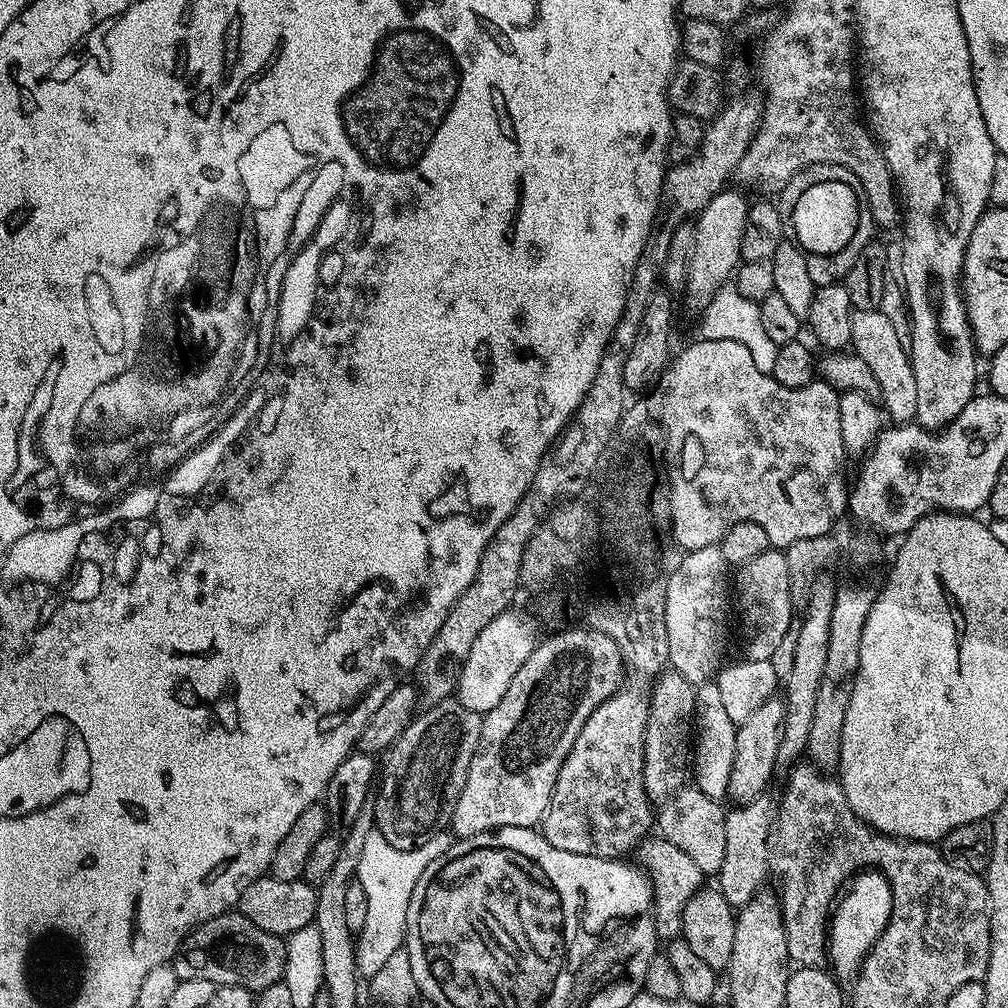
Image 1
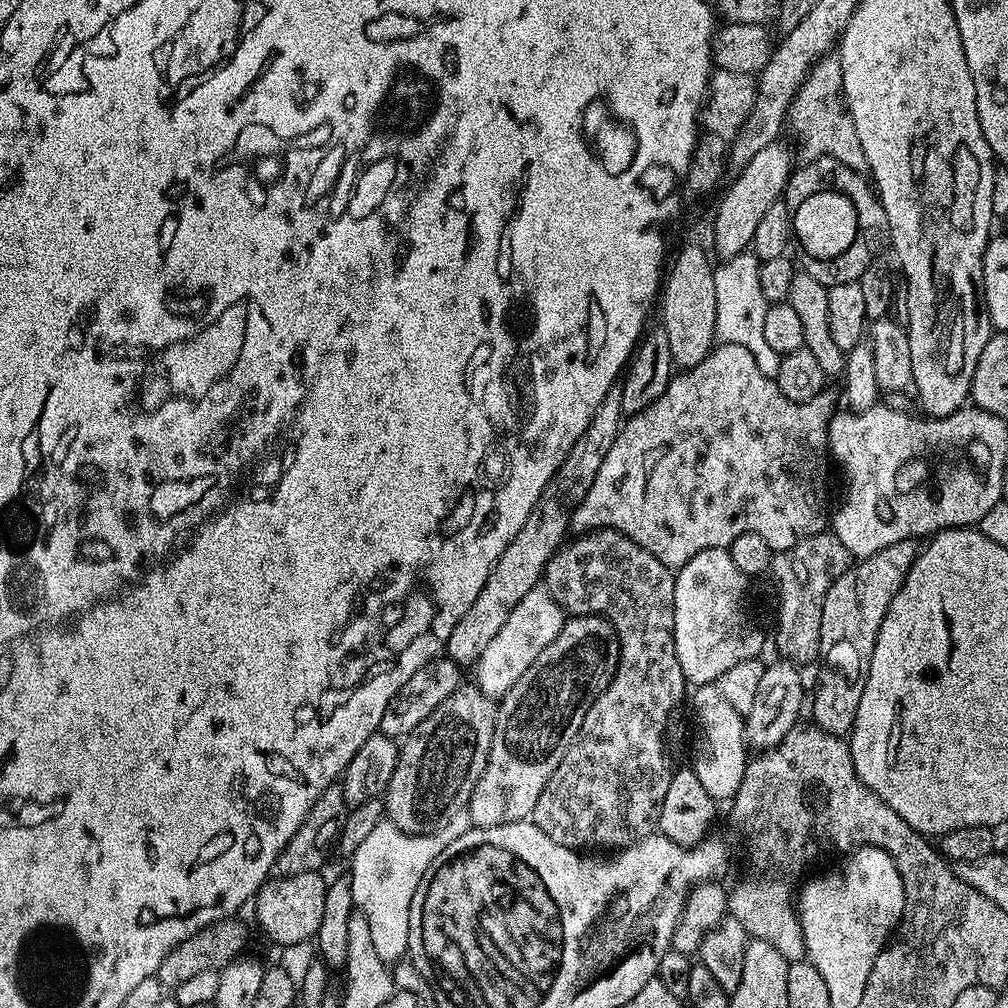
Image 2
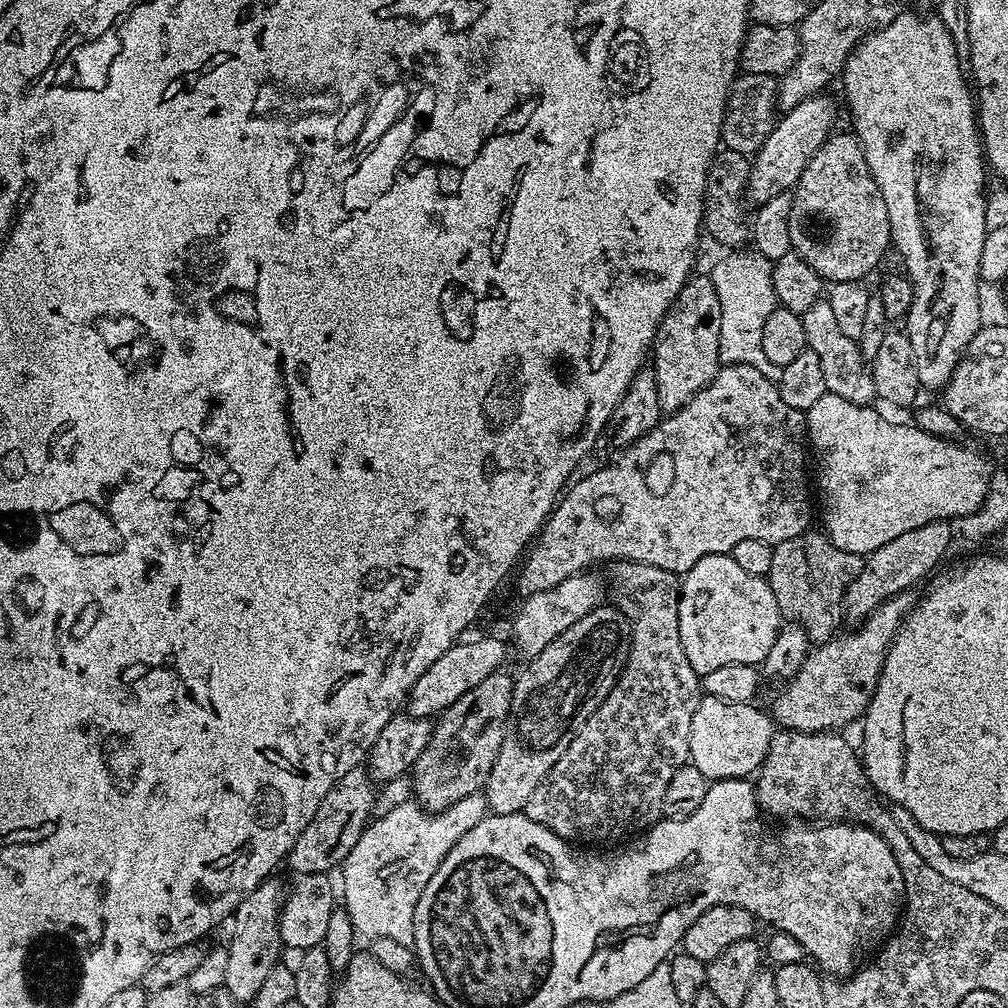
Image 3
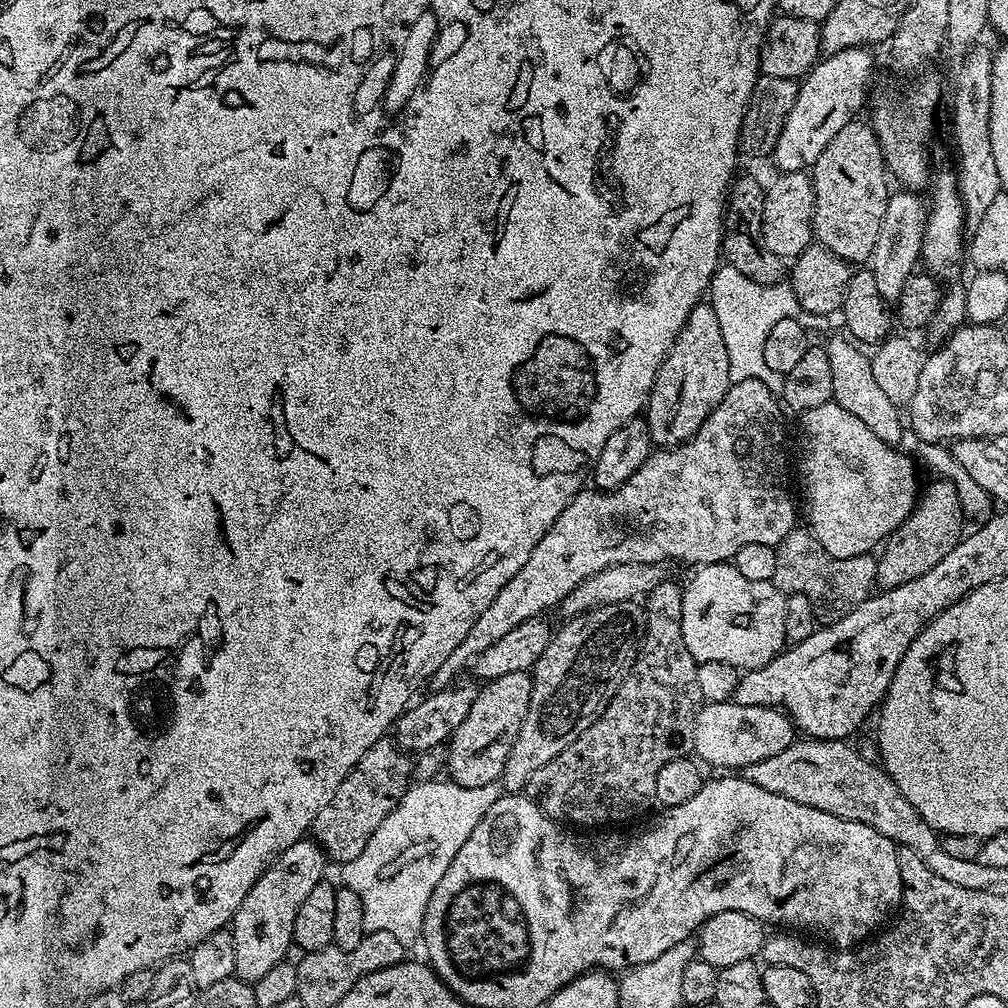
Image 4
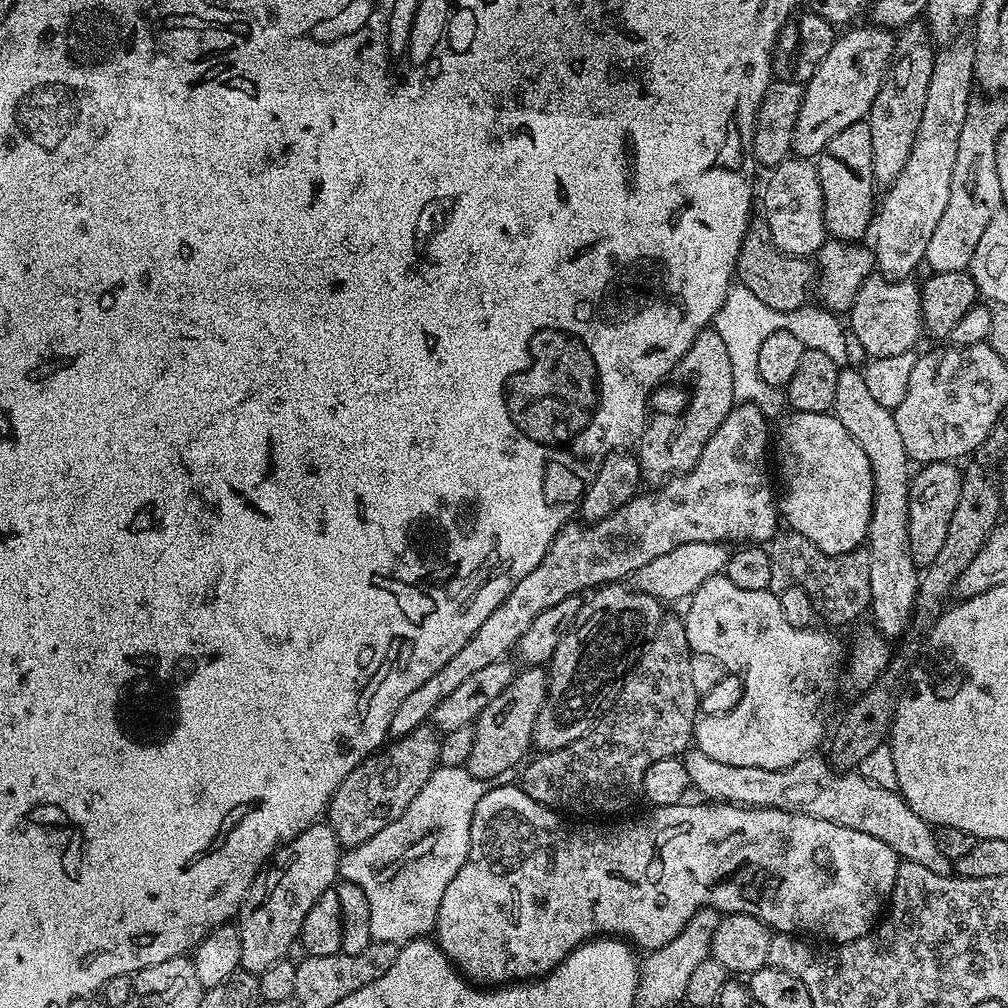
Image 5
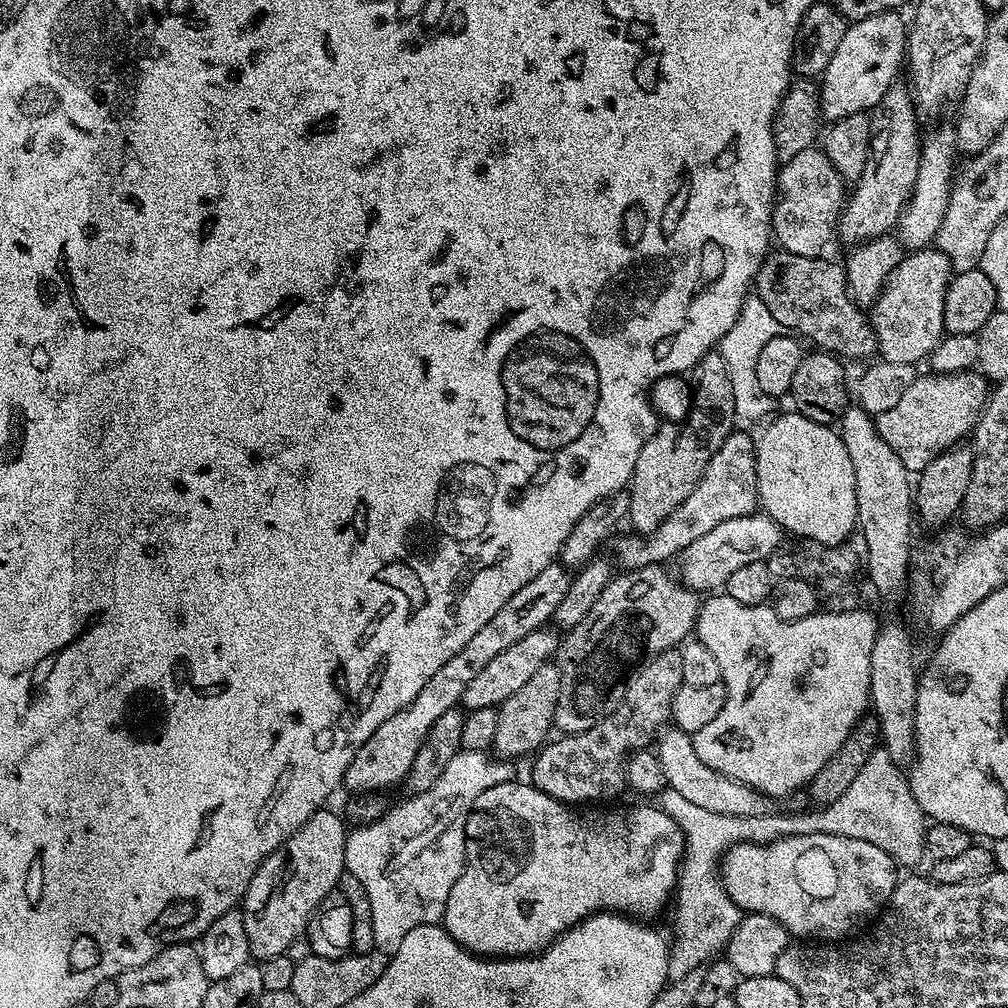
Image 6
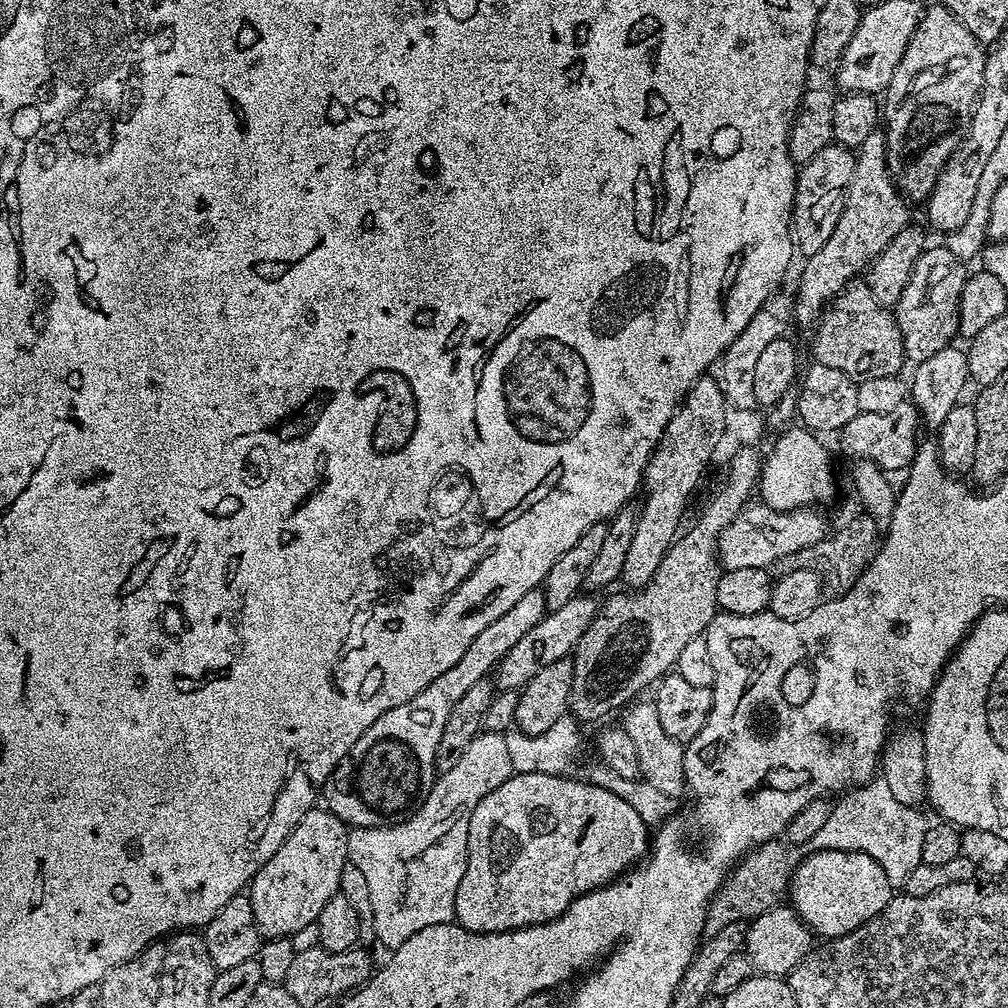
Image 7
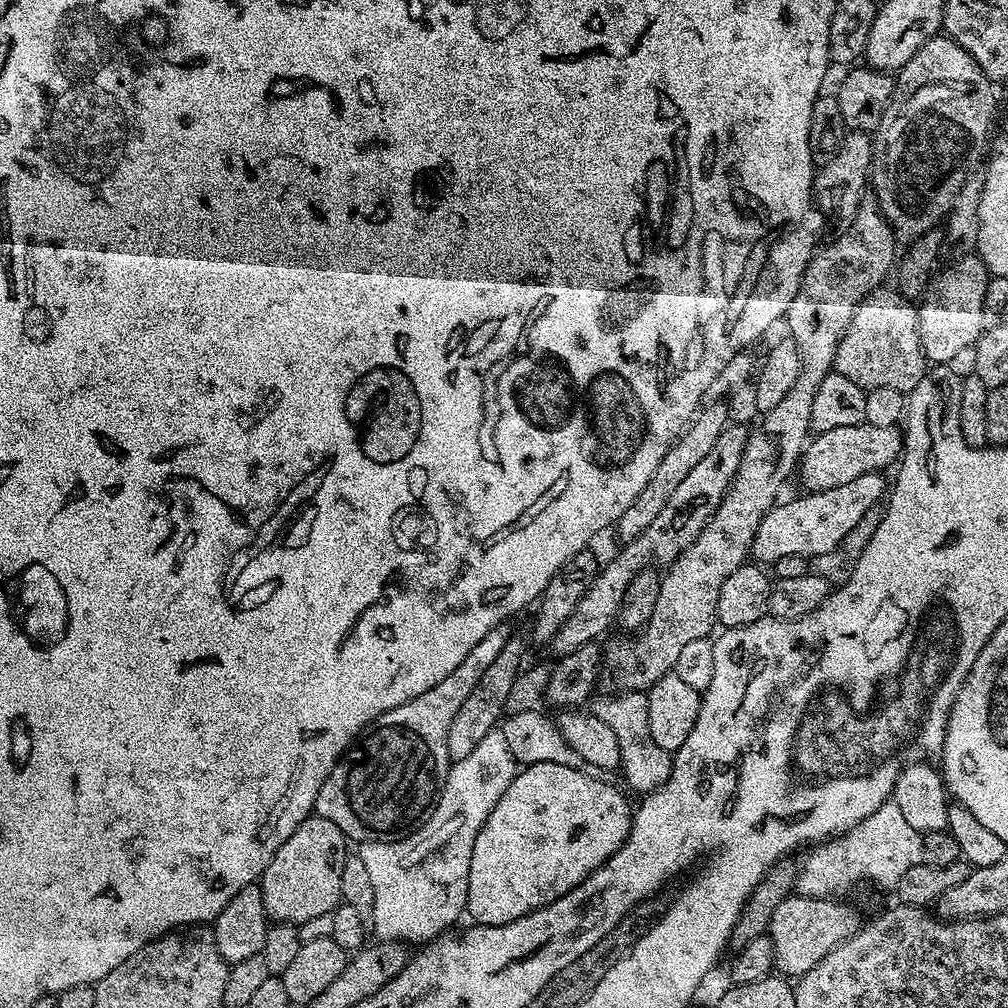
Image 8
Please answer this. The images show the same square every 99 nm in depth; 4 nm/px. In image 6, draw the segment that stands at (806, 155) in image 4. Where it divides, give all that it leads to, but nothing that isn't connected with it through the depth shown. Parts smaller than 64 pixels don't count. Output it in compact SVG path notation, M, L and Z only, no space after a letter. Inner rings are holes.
M883 12L870 18L849 23L830 66L819 77L820 116L825 121L841 120L850 114L871 113L872 107L882 102L882 94L897 83L906 60L906 24L900 21L901 13Z

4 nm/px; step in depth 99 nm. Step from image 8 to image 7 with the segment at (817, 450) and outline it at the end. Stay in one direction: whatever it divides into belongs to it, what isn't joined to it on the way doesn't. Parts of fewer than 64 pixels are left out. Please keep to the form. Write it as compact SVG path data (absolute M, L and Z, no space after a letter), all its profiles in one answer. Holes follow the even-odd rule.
M905 402L902 406L890 410L890 414L866 414L859 412L851 422L838 433L840 448L846 455L852 456L853 461L873 460L879 468L889 474L903 473L916 457L918 439L916 435L922 429L920 413L915 404Z

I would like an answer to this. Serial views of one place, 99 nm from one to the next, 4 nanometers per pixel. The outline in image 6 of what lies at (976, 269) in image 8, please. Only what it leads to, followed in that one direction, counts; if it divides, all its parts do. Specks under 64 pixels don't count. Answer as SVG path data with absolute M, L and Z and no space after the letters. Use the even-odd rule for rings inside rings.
M935 246L909 251L898 262L870 309L879 359L919 365L920 360L927 361L931 357L946 335L942 306L953 275L950 262Z

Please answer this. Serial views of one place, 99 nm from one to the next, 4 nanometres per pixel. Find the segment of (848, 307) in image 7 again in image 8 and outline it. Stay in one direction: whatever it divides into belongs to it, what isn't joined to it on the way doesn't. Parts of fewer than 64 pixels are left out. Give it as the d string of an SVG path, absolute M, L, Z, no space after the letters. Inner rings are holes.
M888 287L873 292L856 307L832 366L842 378L850 378L862 389L889 388L907 394L922 382L926 371L918 334L918 308L895 287Z

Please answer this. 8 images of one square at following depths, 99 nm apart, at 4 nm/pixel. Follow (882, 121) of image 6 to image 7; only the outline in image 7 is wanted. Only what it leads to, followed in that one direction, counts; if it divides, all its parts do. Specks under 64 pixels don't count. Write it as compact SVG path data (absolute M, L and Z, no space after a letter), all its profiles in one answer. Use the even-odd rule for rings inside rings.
M877 130L862 142L862 146L856 152L856 165L854 166L854 178L848 188L845 208L838 218L838 226L834 226L834 234L830 234L822 250L811 253L800 272L800 285L796 288L796 320L800 324L815 325L821 319L825 311L826 302L831 302L847 289L853 280L857 279L871 265L873 260L886 250L886 246L898 234L898 230L908 228L909 201L905 199L896 181L892 179L892 172L888 168L888 145L883 131Z

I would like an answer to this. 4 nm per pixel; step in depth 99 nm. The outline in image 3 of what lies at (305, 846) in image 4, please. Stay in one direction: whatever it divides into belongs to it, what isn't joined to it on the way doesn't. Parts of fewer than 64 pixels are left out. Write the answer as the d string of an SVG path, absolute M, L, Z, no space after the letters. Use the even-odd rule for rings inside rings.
M269 878L263 880L253 892L246 894L236 908L231 921L232 941L227 941L226 944L230 959L224 983L228 993L236 1000L252 1001L254 994L258 994L262 981L270 975L270 970L274 970L274 966L280 963L280 907L284 905L285 895L286 888L276 878Z

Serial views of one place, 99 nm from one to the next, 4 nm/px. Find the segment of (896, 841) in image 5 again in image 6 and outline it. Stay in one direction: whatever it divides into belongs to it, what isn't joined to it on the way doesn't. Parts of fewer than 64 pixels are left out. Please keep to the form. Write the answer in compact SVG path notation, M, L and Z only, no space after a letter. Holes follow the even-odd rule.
M675 726L665 727L654 744L658 762L662 762L662 774L666 774L667 787L678 790L689 802L714 810L714 814L734 814L735 816L762 816L769 811L769 797L757 792L749 784L731 780L718 770L710 770L709 764L696 753L692 736Z

